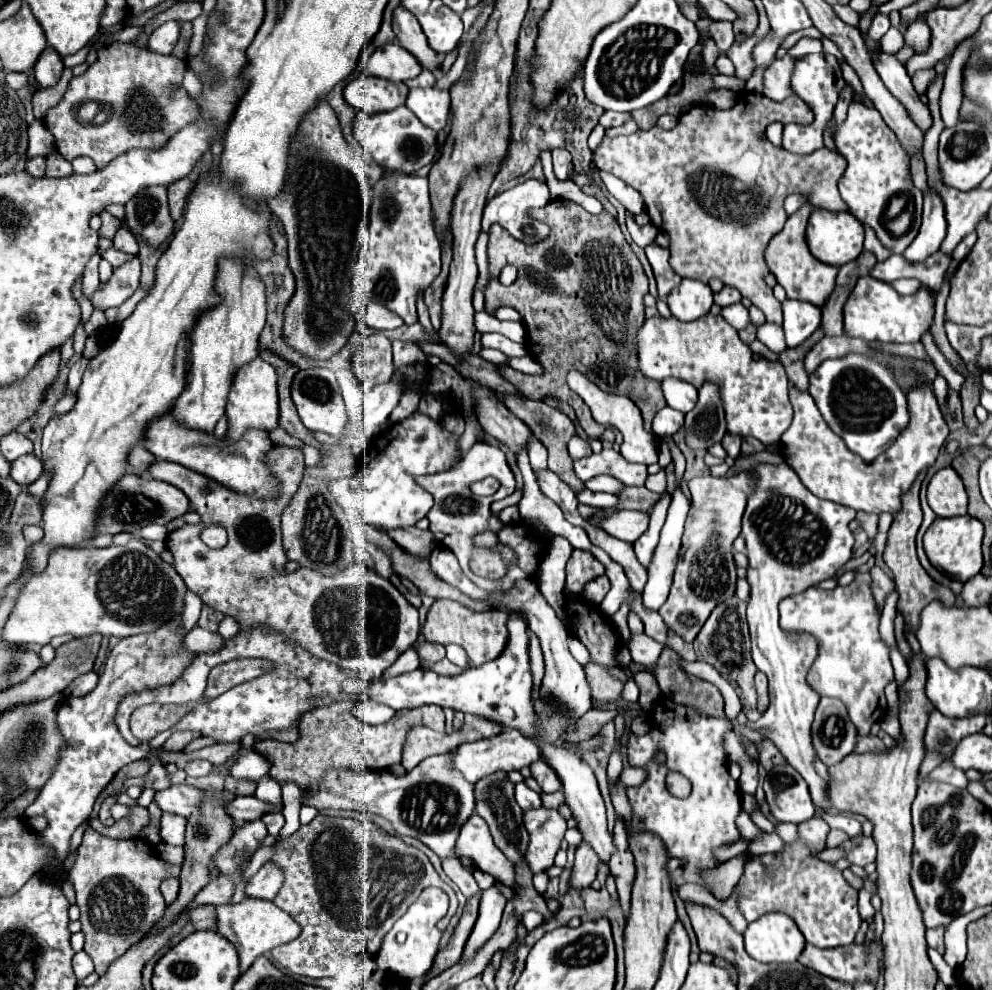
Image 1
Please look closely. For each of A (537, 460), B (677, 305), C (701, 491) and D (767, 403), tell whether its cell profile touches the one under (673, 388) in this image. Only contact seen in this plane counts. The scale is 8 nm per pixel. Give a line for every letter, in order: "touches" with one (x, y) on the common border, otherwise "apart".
A: apart
B: apart
C: apart
D: touches (681, 379)

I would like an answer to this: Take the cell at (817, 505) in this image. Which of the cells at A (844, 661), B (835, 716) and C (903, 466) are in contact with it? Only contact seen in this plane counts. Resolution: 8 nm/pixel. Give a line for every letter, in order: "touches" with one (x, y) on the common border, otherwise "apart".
A: touches (801, 632)
B: touches (811, 729)
C: touches (813, 493)

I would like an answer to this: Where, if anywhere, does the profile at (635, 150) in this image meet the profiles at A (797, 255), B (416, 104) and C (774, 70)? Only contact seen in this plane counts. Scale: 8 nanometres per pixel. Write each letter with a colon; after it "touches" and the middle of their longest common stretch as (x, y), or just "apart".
A: touches (769, 244)
B: apart
C: touches (773, 99)

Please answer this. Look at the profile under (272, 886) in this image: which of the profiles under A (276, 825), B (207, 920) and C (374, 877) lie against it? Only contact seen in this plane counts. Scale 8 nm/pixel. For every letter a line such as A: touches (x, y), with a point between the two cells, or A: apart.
A: apart
B: apart
C: touches (282, 874)

